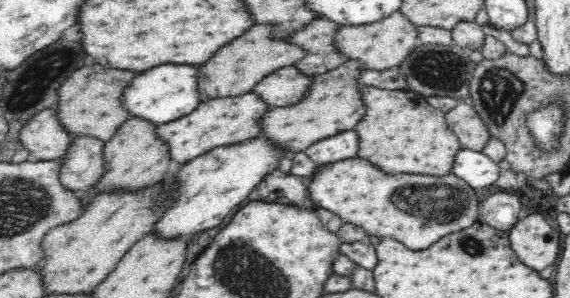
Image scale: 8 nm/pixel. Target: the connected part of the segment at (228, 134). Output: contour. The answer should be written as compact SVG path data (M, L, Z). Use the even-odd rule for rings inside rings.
M257 93L240 94L234 97L205 99L189 113L174 121L159 124L157 133L169 146L174 166L183 165L199 155L220 146L235 145L263 135L263 117L272 109Z

